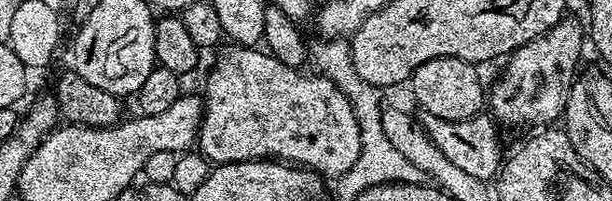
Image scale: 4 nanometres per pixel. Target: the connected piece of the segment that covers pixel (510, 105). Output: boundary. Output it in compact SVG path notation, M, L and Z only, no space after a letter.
M563 16L551 30L536 36L536 40L532 40L520 47L519 50L515 50L505 59L504 65L506 67L503 68L502 75L491 86L489 83L488 110L496 119L499 127L534 126L530 128L542 128L547 124L557 123L554 121L557 118L559 121L565 115L568 96L574 86L575 77L579 73L578 61L582 58L582 38L584 42L583 23L581 26L576 19L570 17Z

